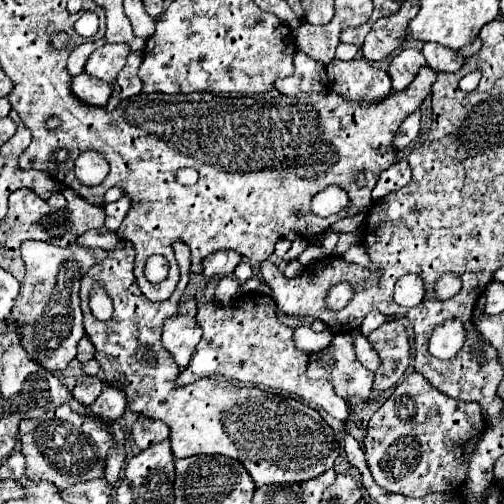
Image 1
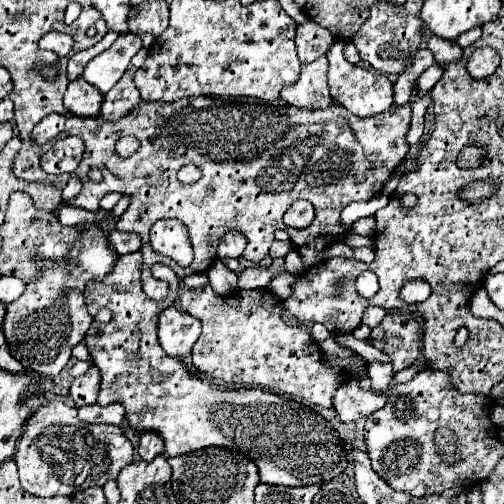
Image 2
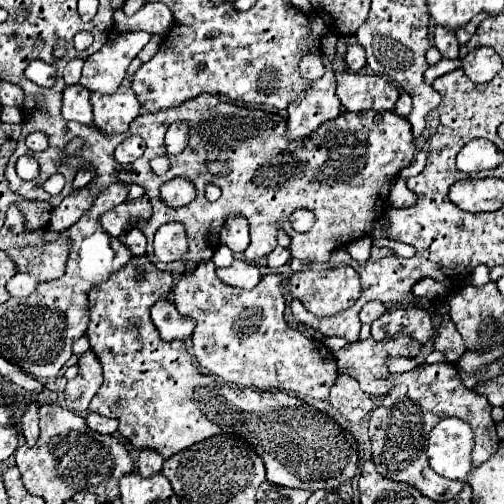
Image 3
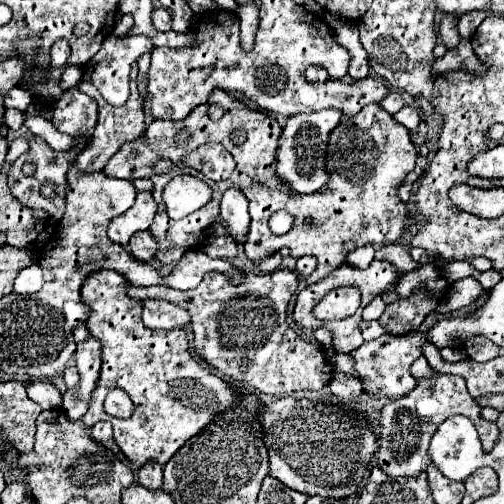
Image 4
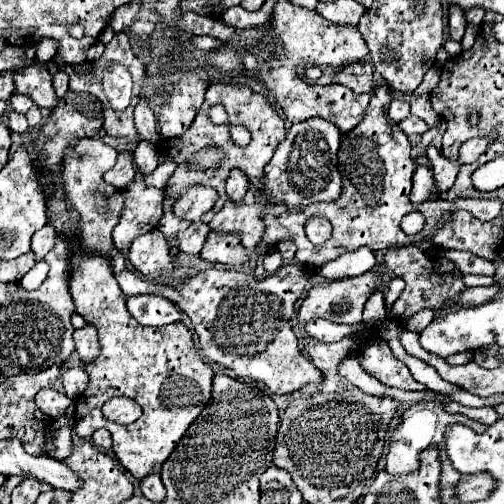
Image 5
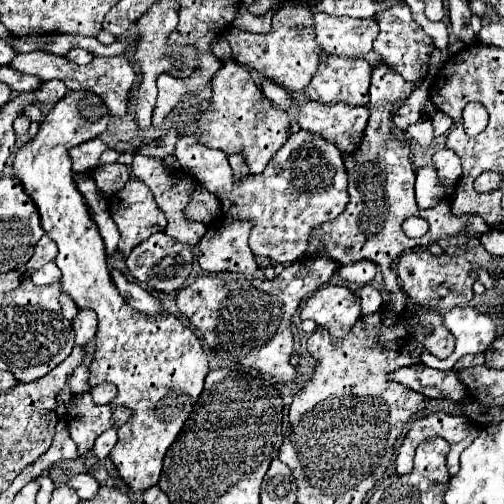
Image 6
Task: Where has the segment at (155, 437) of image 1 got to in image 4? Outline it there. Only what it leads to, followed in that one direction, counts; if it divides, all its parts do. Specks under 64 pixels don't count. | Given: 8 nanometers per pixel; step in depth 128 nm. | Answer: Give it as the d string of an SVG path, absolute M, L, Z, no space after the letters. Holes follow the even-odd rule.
M146 462L138 470L138 482L146 488L152 488L152 490L162 488L162 466L158 462Z

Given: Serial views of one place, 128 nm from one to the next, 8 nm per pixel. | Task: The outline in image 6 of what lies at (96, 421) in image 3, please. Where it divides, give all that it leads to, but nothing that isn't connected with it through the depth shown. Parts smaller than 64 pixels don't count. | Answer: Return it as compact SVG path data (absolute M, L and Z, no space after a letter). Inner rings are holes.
M110 428L110 430L102 432L102 434L96 438L92 452L94 452L94 456L96 456L98 460L104 460L104 458L108 458L110 450L114 448L114 444L116 444L116 430Z

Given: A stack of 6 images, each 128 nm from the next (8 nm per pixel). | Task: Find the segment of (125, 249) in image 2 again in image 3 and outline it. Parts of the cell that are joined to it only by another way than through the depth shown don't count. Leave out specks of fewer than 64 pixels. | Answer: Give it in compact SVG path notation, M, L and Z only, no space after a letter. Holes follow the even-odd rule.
M132 228L130 232L126 232L122 238L124 246L134 254L134 256L140 256L146 252L146 238L142 236L142 232L138 228Z

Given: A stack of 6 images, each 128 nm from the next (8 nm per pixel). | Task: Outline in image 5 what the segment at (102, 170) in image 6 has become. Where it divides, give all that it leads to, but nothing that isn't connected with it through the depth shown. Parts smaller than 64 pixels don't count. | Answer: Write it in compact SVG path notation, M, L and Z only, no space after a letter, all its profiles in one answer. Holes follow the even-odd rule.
M120 152L114 168L106 172L106 182L112 182L120 190L126 188L126 184L130 184L130 180L134 180L134 174L138 172L132 158L132 152Z

